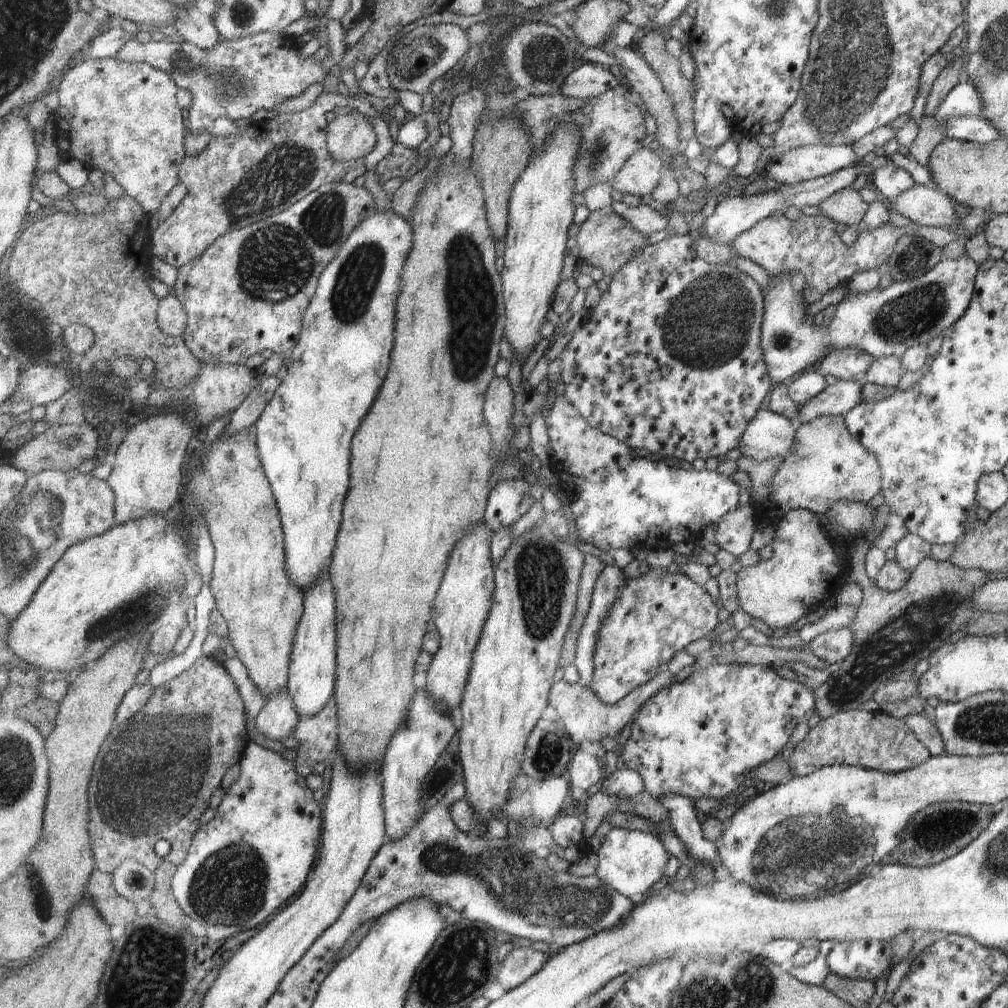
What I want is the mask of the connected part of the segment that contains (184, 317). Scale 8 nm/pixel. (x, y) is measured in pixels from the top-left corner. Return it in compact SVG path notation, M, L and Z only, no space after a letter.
M170 295L161 300L159 324L170 336L180 338L186 334L189 327L189 312L180 297Z

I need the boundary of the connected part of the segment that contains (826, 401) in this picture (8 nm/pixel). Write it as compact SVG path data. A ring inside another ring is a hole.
M837 379L833 386L827 385L824 392L810 402L798 405L798 425L811 423L816 418L843 416L862 401L861 382Z

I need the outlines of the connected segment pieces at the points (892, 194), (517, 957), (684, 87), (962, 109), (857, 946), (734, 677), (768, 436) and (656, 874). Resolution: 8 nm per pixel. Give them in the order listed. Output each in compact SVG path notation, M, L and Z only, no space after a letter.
M894 163L871 170L876 188L882 193L882 198L889 202L894 200L898 194L906 192L915 184L913 176L903 168L897 167Z
M516 947L503 961L498 981L508 993L516 990L536 976L550 958L551 955L533 947Z
M655 29L640 40L640 50L648 64L660 74L664 88L676 104L676 114L680 120L680 138L686 144L694 134L694 84L682 72L682 64L670 52L663 29Z
M972 82L958 83L942 100L940 108L936 110L936 120L946 120L950 117L964 115L978 115L982 112L982 100L972 86Z
M889 940L835 941L825 961L829 972L845 979L867 980L875 984L880 979L888 980L893 968L898 964L893 959L894 949Z
M732 663L710 665L702 670L694 671L685 681L678 681L647 700L647 703L638 712L637 718L630 724L632 728L631 737L620 754L621 766L613 774L606 775L606 781L603 784L602 790L612 794L612 796L617 796L619 801L635 797L645 791L650 792L652 796L659 799L667 794L681 794L691 799L714 798L714 800L718 800L718 798L724 798L724 796L728 796L730 792L736 790L745 781L751 770L776 758L779 752L782 753L784 746L788 744L792 736L794 727L802 722L807 723L814 716L815 711L816 699L814 698L812 688L808 688L808 686L801 682L782 678L775 666Z
M760 409L746 427L738 448L750 460L770 460L790 454L795 438L795 425L770 409Z
M614 827L611 830L598 856L600 856L600 868L597 875L606 881L606 884L612 884L618 892L637 900L646 896L652 890L652 886L664 878L666 866L672 860L665 841L658 838L656 833L620 827Z

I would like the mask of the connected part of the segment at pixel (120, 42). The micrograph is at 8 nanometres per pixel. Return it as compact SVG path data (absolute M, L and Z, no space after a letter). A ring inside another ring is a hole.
M120 26L108 30L103 35L96 37L83 51L81 58L107 59L117 57L118 53L130 42L136 40L136 33L128 32Z

